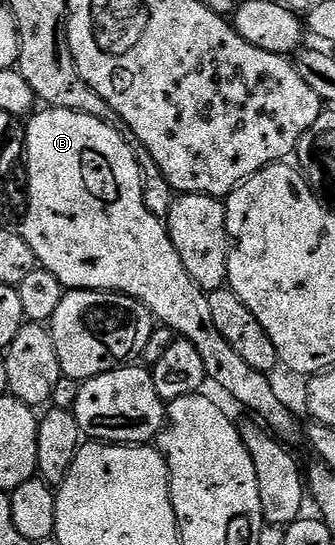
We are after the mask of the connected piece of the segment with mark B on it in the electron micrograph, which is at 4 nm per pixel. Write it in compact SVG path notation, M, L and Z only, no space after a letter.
M46 107L45 109L35 110L29 116L24 130L26 133L24 144L24 164L26 163L26 216L22 219L20 234L24 237L24 241L28 241L28 245L32 245L32 253L38 258L39 264L46 267L52 273L56 273L56 277L60 280L63 287L71 291L114 291L117 295L127 295L136 301L140 301L154 314L155 320L161 326L172 328L175 336L192 341L192 345L196 345L196 349L200 349L200 353L204 357L206 378L211 384L215 383L224 394L231 395L240 406L247 407L254 414L251 416L261 420L283 444L291 445L290 443L298 443L301 439L303 442L304 427L302 431L297 417L290 412L289 405L278 396L278 391L274 388L273 381L270 380L271 376L260 369L252 369L252 365L248 365L244 361L244 357L240 357L240 353L236 353L236 349L232 349L232 345L228 345L228 341L224 341L224 337L220 337L220 329L216 329L216 321L212 321L212 308L208 306L207 292L203 291L200 285L196 285L196 281L192 281L188 269L184 269L184 261L180 261L180 253L176 253L176 245L172 245L170 232L167 231L165 222L152 217L152 213L148 213L148 205L144 205L144 193L142 192L142 166L138 164L138 158L134 155L134 147L131 144L126 144L127 136L118 127L108 125L96 117L85 115L79 111L60 109L59 107Z

